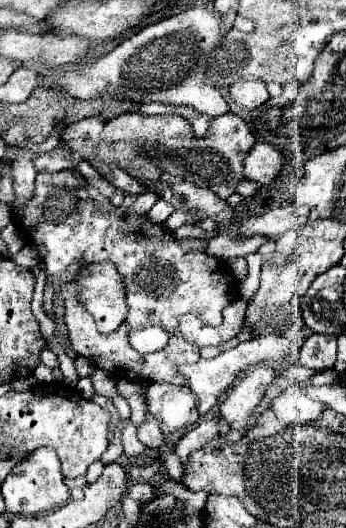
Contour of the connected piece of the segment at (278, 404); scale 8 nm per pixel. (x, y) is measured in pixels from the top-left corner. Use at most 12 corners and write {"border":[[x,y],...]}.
{"border":[[292,383],[274,401],[274,413],[286,423],[314,421],[324,403],[312,401]]}

